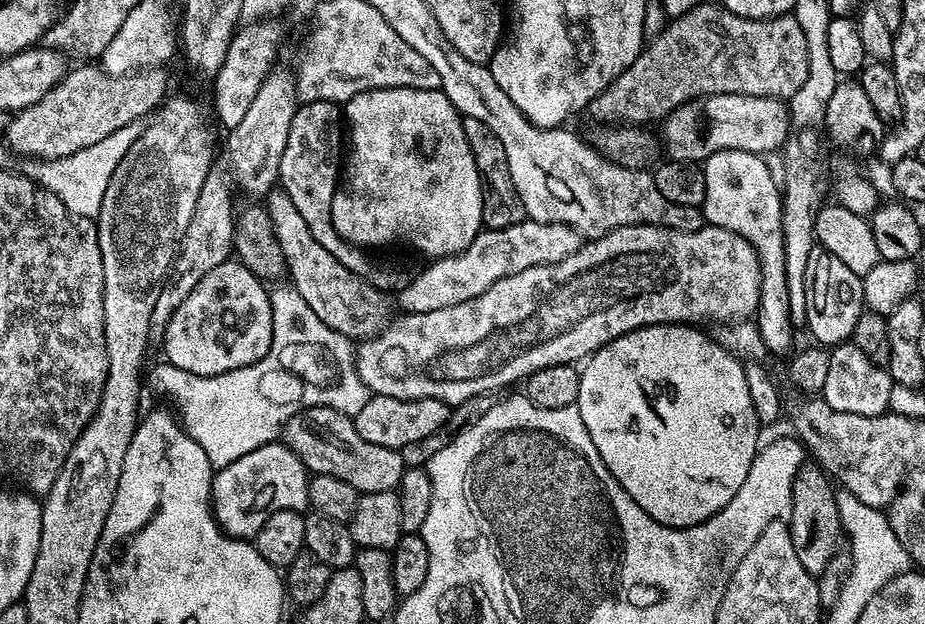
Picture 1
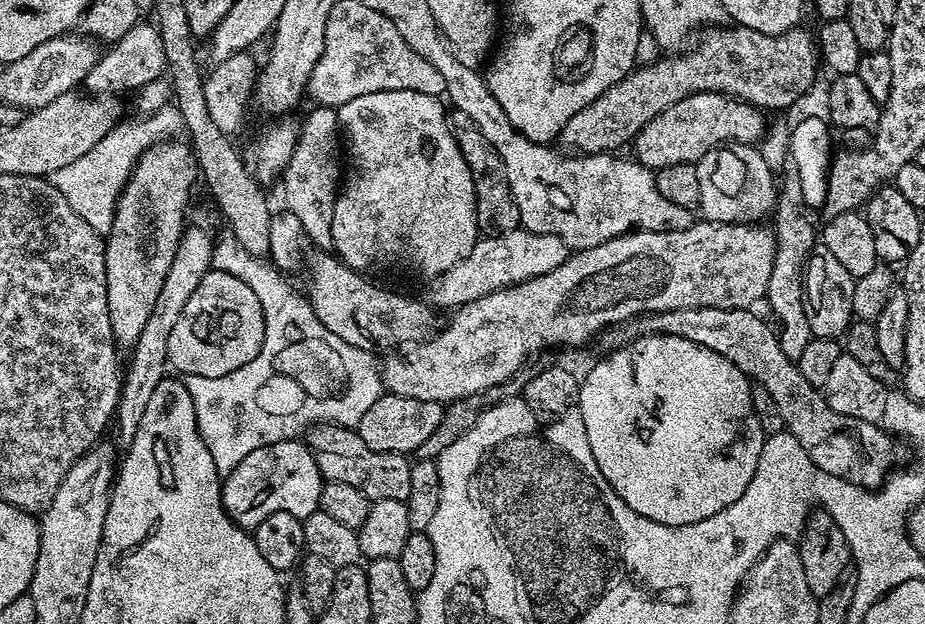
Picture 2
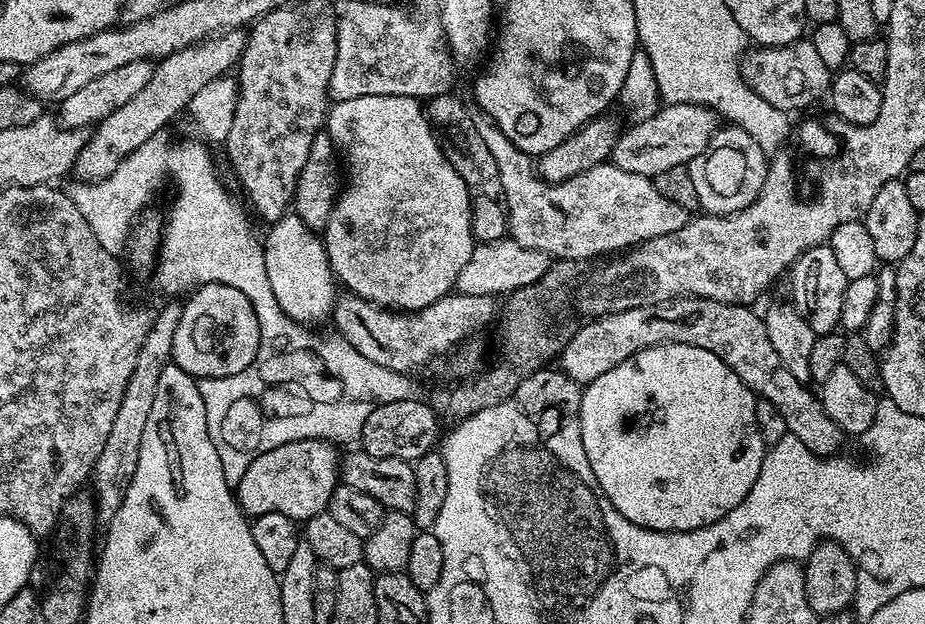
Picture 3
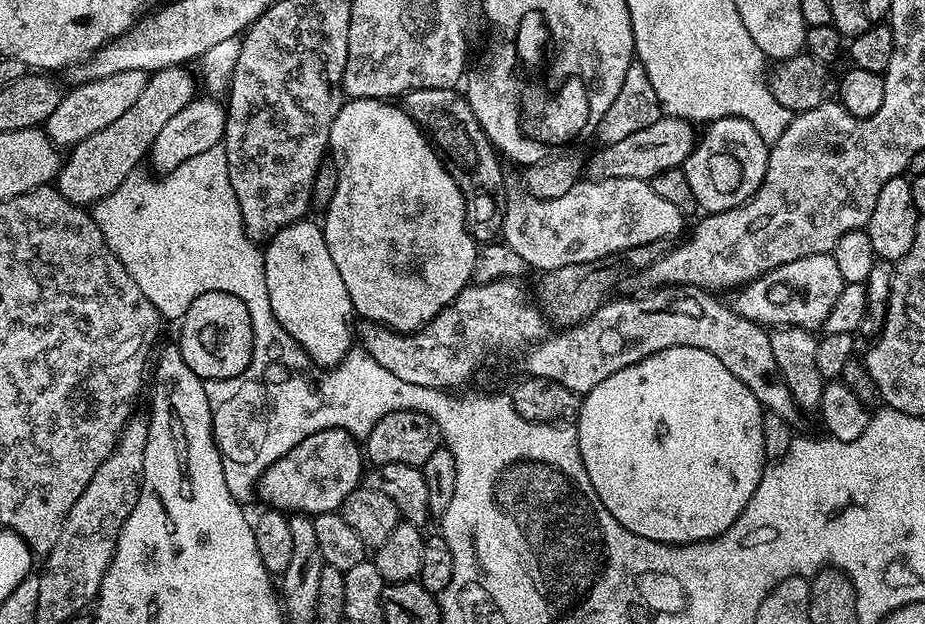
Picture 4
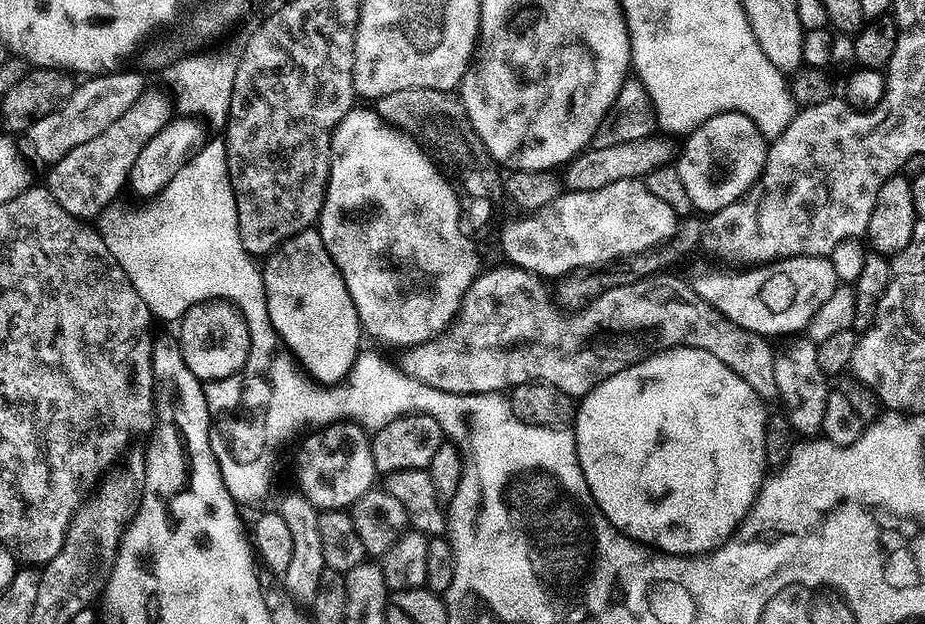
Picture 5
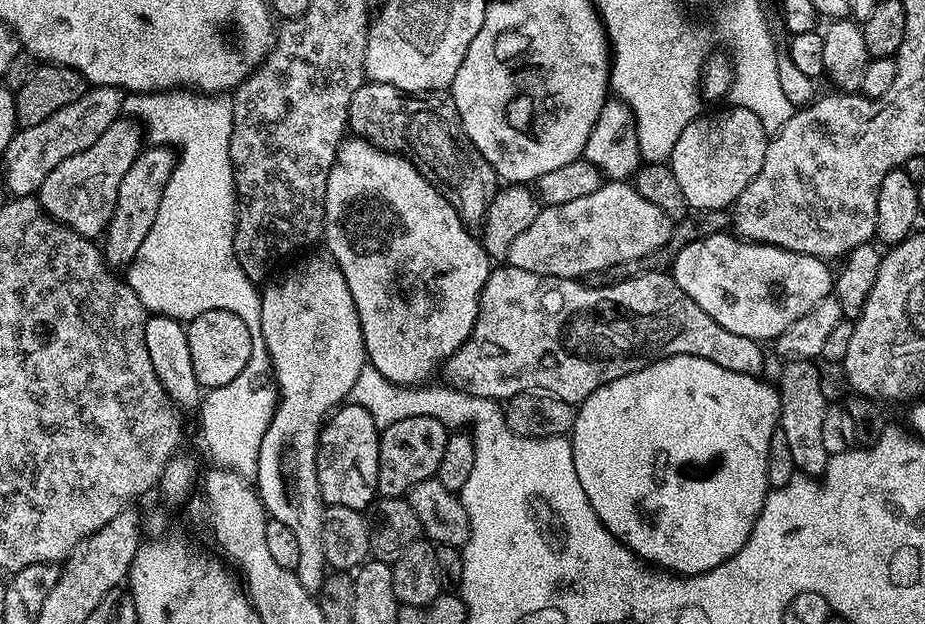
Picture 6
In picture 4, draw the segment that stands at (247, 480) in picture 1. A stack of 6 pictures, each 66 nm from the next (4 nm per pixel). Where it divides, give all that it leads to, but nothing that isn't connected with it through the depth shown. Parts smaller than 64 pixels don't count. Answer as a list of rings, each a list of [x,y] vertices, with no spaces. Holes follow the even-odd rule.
[[[327,428],[324,432],[315,432],[306,438],[294,450],[282,454],[270,465],[258,479],[258,496],[265,500],[267,507],[272,510],[279,510],[285,514],[307,514],[311,517],[320,512],[335,512],[340,504],[355,488],[361,487],[362,473],[365,471],[365,457],[362,455],[357,441],[350,433],[341,428]]]

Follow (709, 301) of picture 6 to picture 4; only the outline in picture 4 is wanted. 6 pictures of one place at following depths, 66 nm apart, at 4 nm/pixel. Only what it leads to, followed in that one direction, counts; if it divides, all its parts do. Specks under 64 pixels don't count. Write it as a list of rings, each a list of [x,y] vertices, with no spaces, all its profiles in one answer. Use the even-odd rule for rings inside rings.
[[[819,252],[786,262],[752,283],[743,285],[735,293],[734,308],[747,320],[754,320],[761,326],[793,324],[799,328],[816,330],[826,322],[830,310],[834,310],[834,302],[838,302],[838,294],[842,294],[844,285],[845,280],[839,273],[834,256]]]

